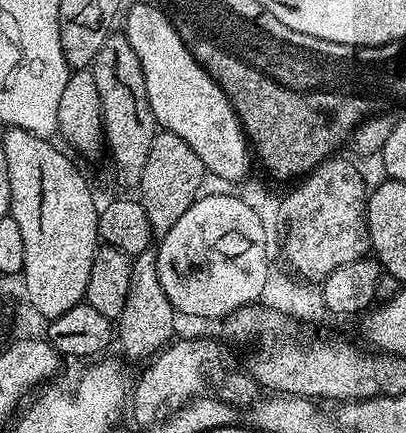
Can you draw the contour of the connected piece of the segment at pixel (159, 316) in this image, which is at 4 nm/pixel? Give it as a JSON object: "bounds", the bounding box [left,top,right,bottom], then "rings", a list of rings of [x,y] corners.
{"bounds":[115,248,177,361],"rings":[[[150,248],[137,254],[130,266],[130,285],[127,287],[123,312],[117,319],[115,336],[127,357],[144,361],[164,349],[174,339],[177,313],[159,283],[156,249]]]}

